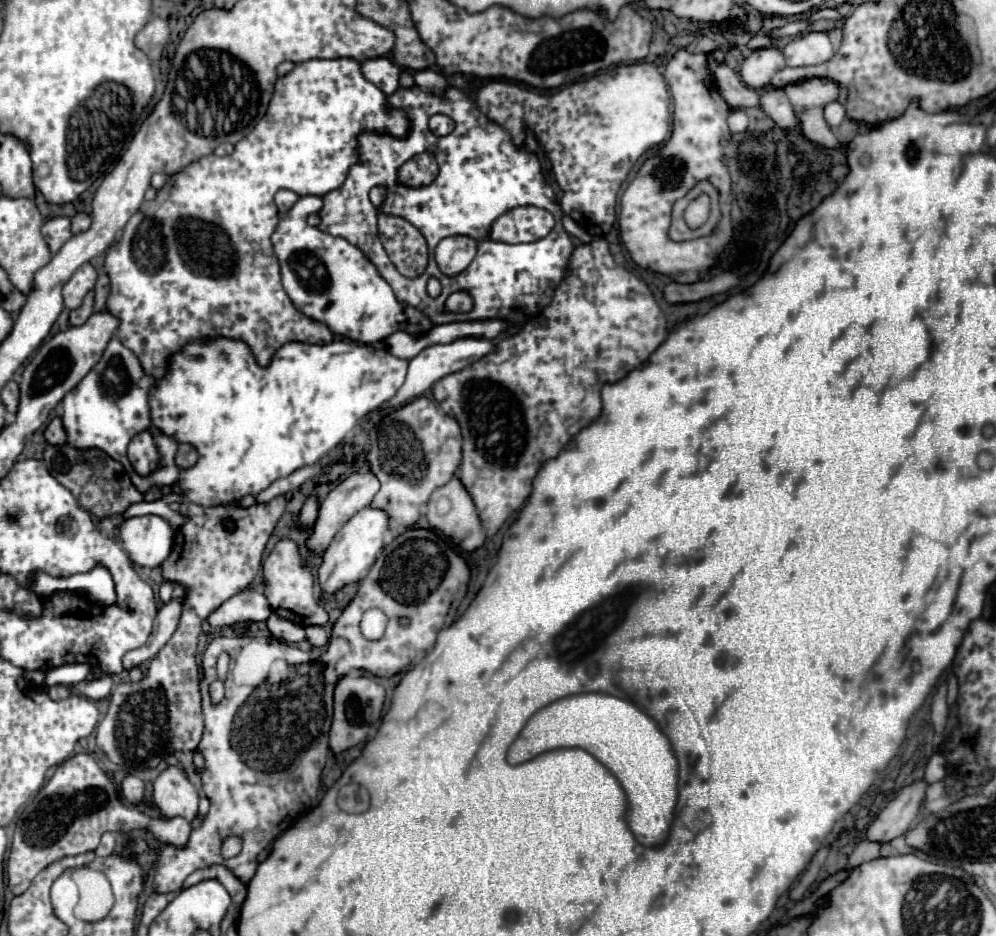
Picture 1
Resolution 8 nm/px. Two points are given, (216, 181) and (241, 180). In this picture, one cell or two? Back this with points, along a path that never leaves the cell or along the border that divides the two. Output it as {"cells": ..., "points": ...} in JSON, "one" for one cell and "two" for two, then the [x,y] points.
{"cells":"one","points":[[228,183]]}

